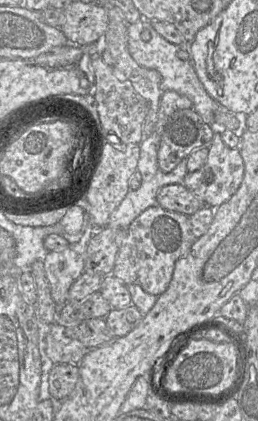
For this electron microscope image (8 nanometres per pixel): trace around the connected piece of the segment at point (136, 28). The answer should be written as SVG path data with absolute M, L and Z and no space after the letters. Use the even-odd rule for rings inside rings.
M141 18L138 22L128 25L127 28L128 50L132 58L142 67L156 70L162 80L162 90L173 90L190 99L193 104L193 109L201 116L204 122L213 126L214 114L218 106L221 106L215 101L206 91L203 84L199 80L191 60L180 60L177 57L178 50L187 50L187 43L175 45L162 36L160 36L152 27L151 22ZM148 30L150 32L150 40L145 42L141 39L141 32Z

